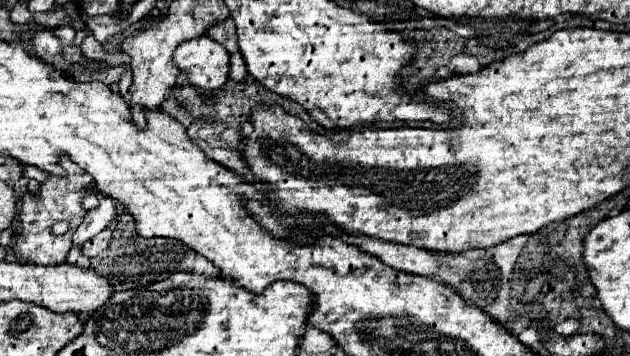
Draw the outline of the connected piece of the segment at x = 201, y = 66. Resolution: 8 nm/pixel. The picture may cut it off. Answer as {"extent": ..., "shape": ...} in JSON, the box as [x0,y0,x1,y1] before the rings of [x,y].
{"extent":[173,36,229,90],"shape":[[[197,36],[177,46],[173,62],[201,90],[221,88],[229,74],[229,52],[209,36]]]}

